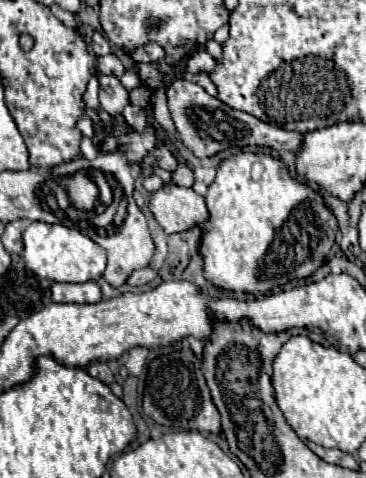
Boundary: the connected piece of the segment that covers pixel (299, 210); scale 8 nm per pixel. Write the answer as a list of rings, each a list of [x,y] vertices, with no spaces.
[[[238,153],[224,159],[218,165],[216,179],[208,187],[206,207],[210,219],[202,225],[204,235],[200,245],[204,275],[214,285],[230,291],[268,293],[272,291],[272,285],[310,277],[324,263],[338,233],[338,221],[326,207],[322,195],[298,183],[282,159],[264,153]]]

